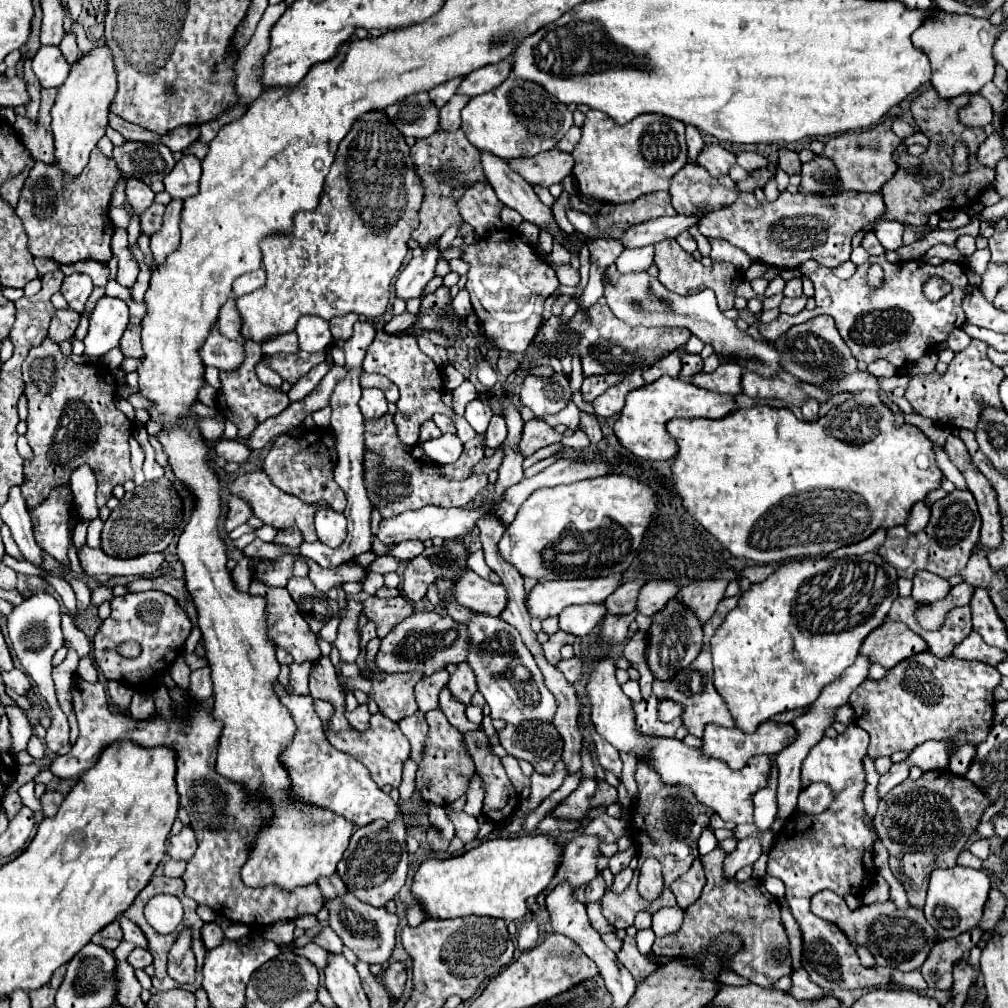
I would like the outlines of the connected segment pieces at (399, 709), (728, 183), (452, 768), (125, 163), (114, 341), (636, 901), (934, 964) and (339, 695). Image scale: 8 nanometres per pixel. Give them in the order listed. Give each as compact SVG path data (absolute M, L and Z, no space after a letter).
M382 673L382 679L378 681L370 675L370 681L374 685L370 697L378 703L380 713L384 713L392 721L400 721L418 711L414 687L416 681L420 681L420 677L420 673Z
M686 163L670 183L672 205L682 215L710 213L728 207L740 197L736 183L726 177L712 177L702 165Z
M440 709L426 713L426 721L430 725L430 731L426 739L426 755L418 765L418 773L416 773L416 789L422 793L426 801L446 807L446 803L452 803L466 793L468 781L474 775L474 763L464 749L462 735L448 723L448 719Z
M126 141L112 151L114 161L126 177L144 181L154 193L164 191L164 177L174 167L172 151L162 143Z
M102 297L92 315L90 315L90 327L84 337L86 355L90 357L102 357L110 349L118 347L118 341L128 325L128 307L122 299L114 297Z
M636 881L630 883L630 887L622 893L622 895L614 895L612 891L604 895L602 899L602 913L606 919L614 919L614 927L616 929L626 929L634 923L634 917L638 911L648 911L648 913L656 913L662 907L674 907L676 905L676 897L670 889L664 889L662 895L656 901L648 901L644 897L640 897L638 889L636 889Z
M962 933L960 937L952 937L952 939L944 939L940 941L930 957L924 961L924 965L920 967L922 977L926 979L928 987L932 989L950 989L952 981L950 981L950 969L952 965L974 947L972 935L970 933Z
M320 657L310 671L310 695L314 699L326 699L334 705L336 713L332 717L332 721L328 723L330 729L336 731L344 731L344 729L352 729L352 725L348 725L348 721L344 721L344 713L346 713L346 703L344 703L344 689L338 683L338 675L336 675L336 667L332 665L330 657Z

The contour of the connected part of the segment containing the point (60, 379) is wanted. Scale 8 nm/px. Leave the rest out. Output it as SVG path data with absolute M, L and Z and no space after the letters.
M44 339L36 349L32 349L22 363L22 373L24 373L24 383L26 391L24 395L28 397L28 443L32 447L34 457L28 459L24 465L24 483L22 483L22 495L26 499L28 509L40 505L52 487L56 485L66 485L70 481L70 473L88 463L90 467L96 469L98 477L97 503L98 508L103 507L112 497L112 489L116 485L124 485L128 479L134 477L132 461L130 461L130 449L128 449L128 439L132 435L132 423L124 413L120 413L114 405L116 397L116 379L114 375L104 369L104 367L94 367L94 365L78 365L72 359L64 357L60 347L54 345L50 339Z

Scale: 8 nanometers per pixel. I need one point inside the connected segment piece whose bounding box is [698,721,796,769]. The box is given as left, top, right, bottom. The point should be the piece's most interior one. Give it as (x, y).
(732, 746)

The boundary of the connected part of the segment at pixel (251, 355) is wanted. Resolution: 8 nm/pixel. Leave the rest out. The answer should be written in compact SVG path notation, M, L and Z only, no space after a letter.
M246 341L244 349L246 349L246 361L244 361L244 365L240 369L232 371L232 373L220 373L222 391L218 393L216 407L218 407L218 411L222 415L226 415L226 419L230 419L238 427L238 437L246 441L260 423L264 423L268 417L274 417L274 415L282 413L290 405L290 399L288 399L288 395L282 389L270 387L270 385L264 385L264 383L258 381L254 365L262 357L260 345L254 343L254 341Z

